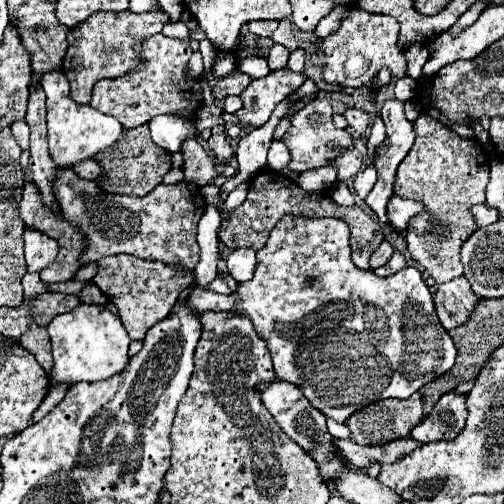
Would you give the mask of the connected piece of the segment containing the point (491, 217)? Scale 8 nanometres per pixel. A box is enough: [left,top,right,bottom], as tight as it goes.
[472,204,498,226]

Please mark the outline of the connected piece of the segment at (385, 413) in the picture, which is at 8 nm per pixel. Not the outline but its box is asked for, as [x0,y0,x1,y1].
[346,392,422,446]

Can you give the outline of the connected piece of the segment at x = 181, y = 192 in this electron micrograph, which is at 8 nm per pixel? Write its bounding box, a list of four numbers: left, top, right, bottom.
[54,168,206,270]

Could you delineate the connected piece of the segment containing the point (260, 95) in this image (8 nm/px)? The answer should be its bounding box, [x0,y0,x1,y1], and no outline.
[236,68,306,128]

